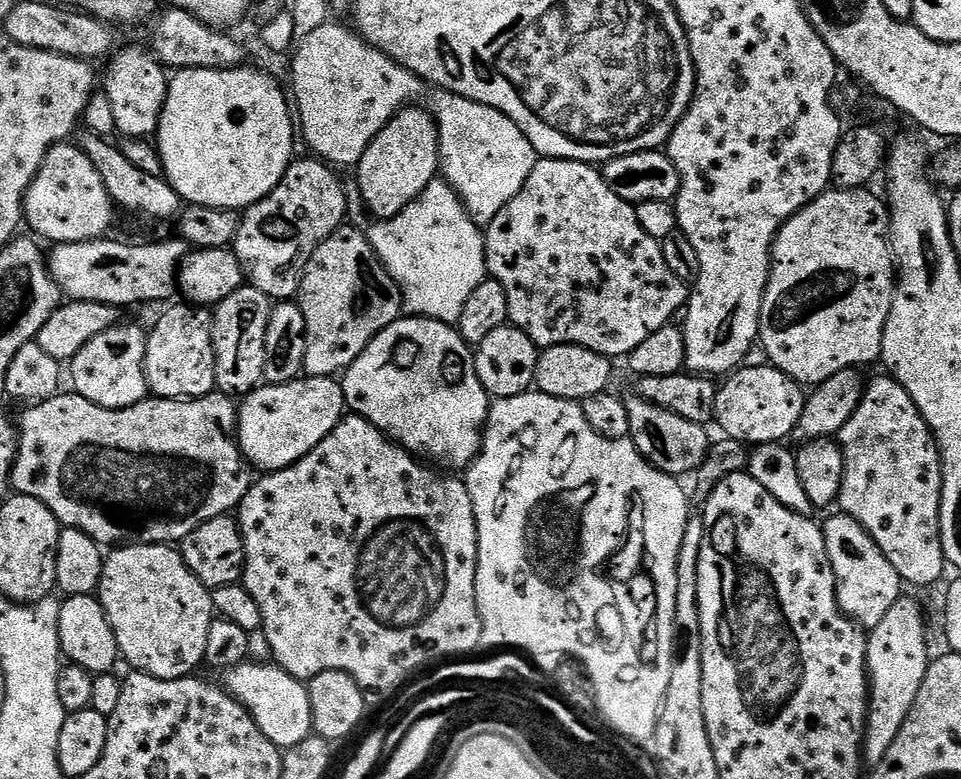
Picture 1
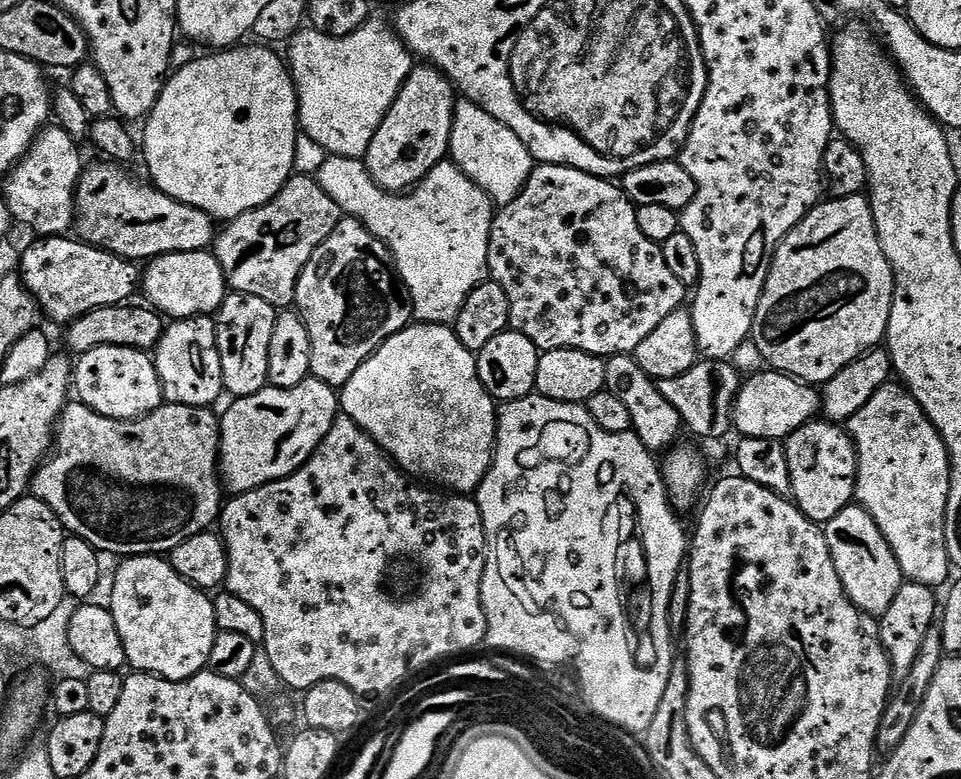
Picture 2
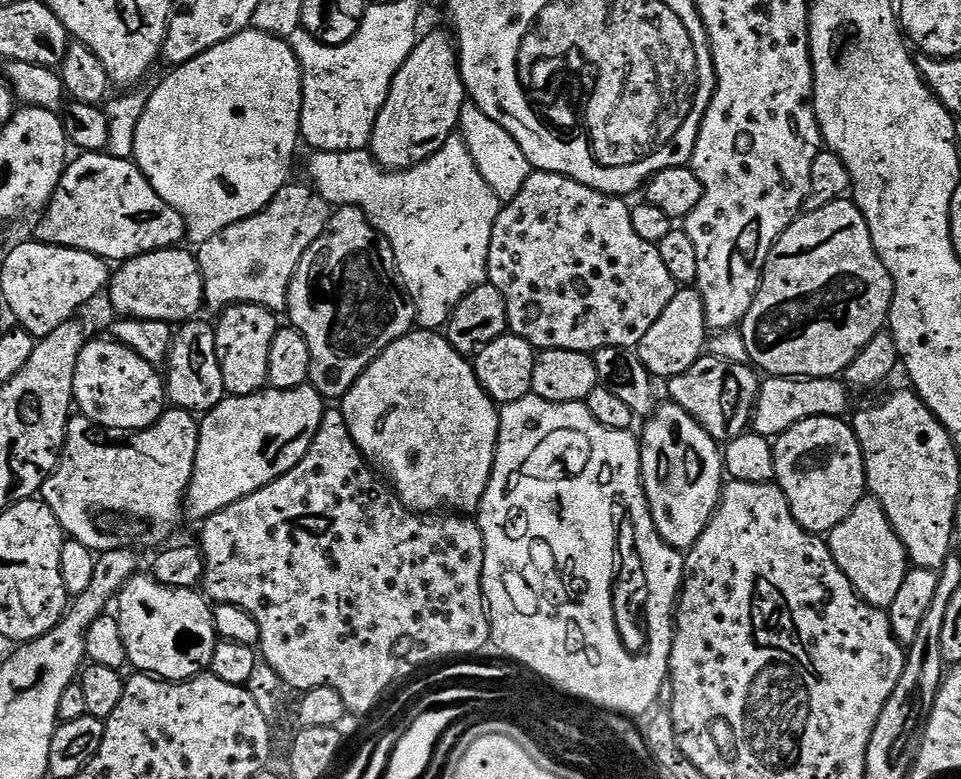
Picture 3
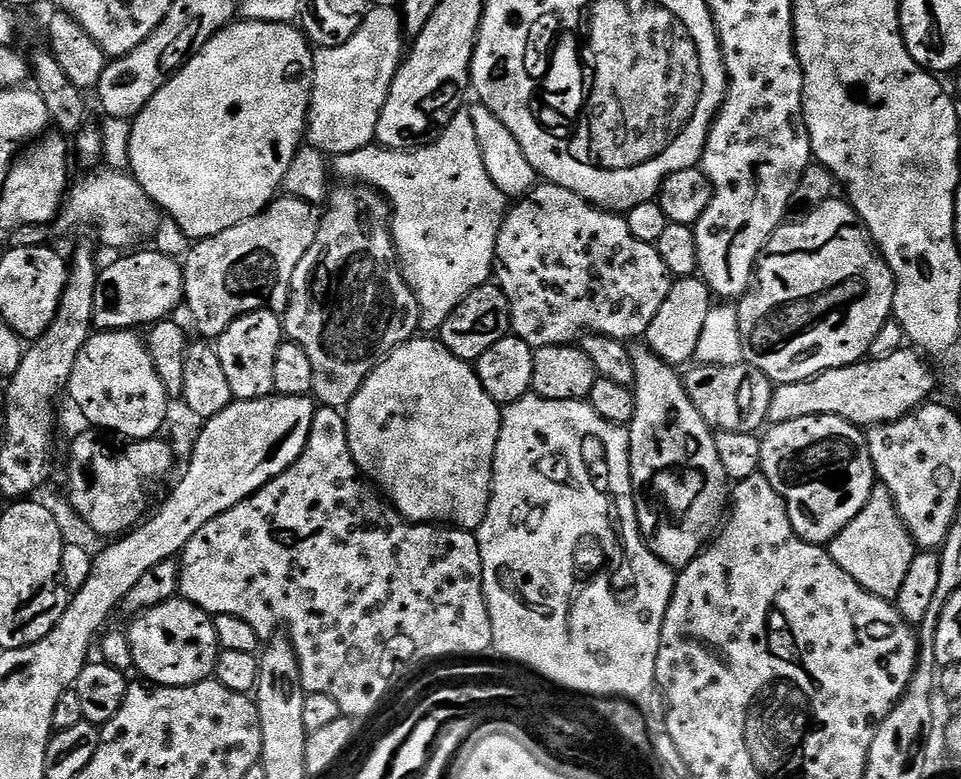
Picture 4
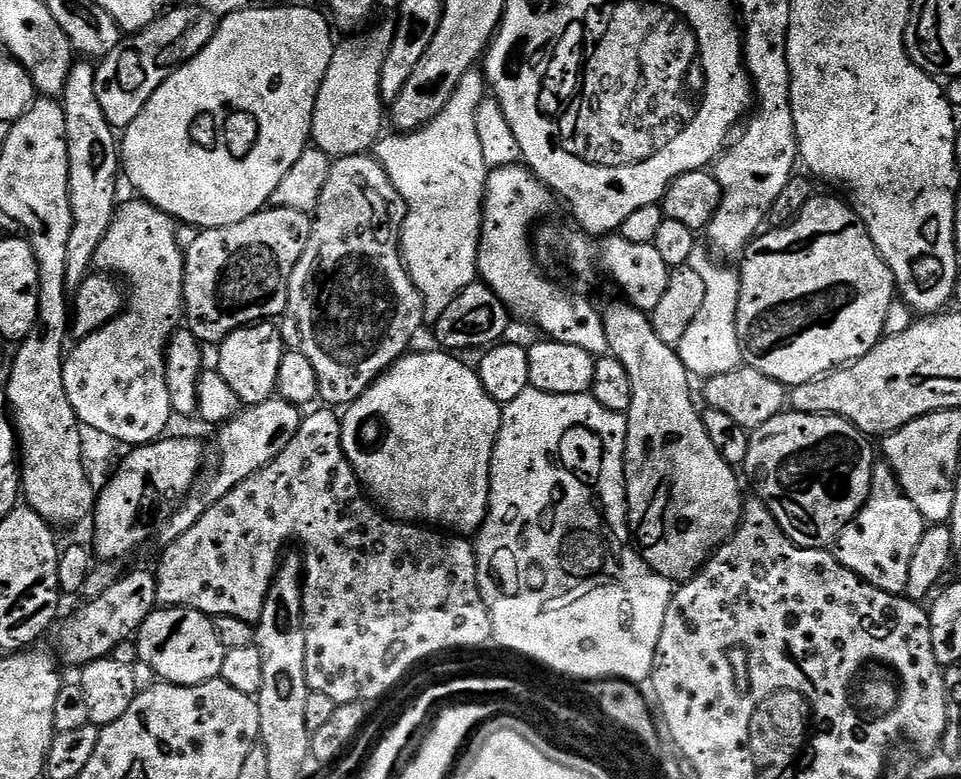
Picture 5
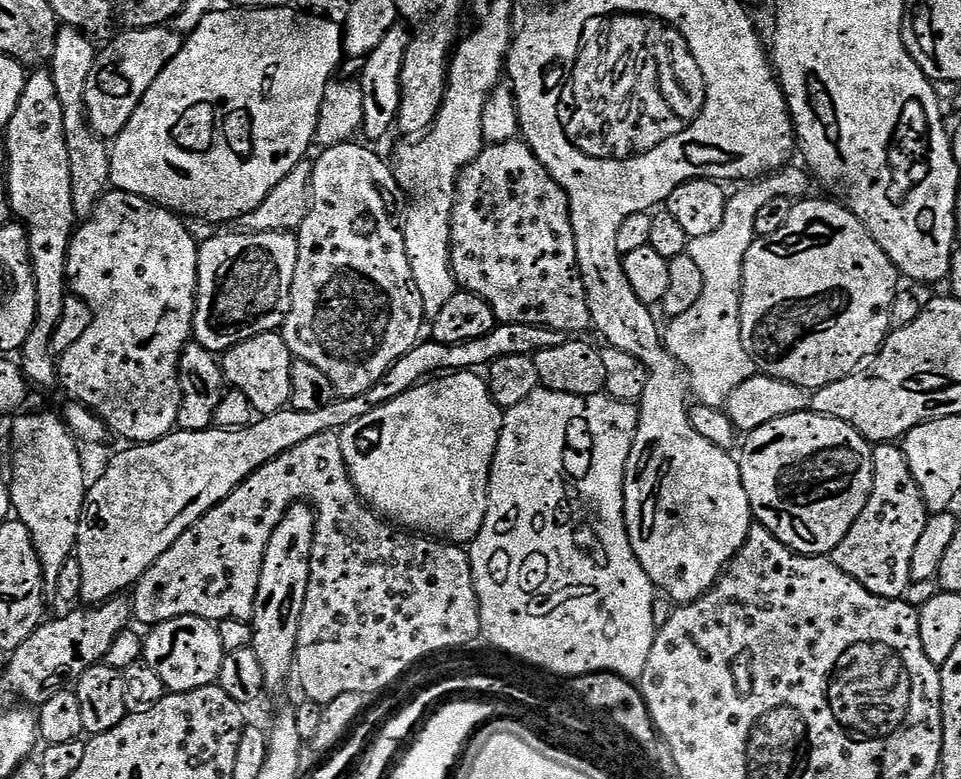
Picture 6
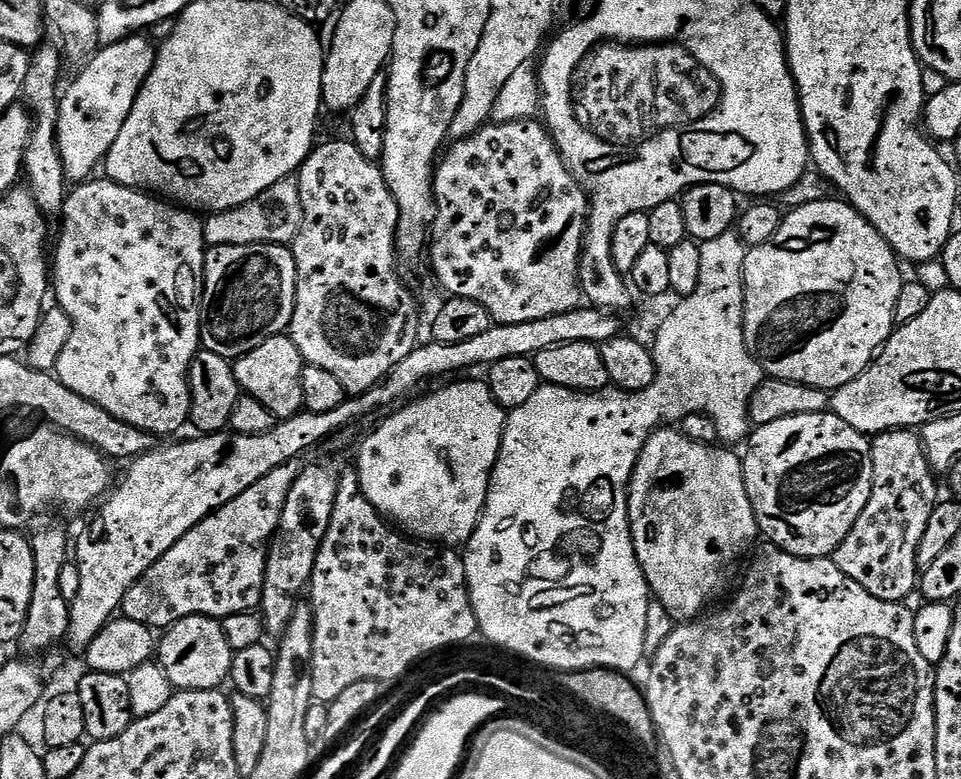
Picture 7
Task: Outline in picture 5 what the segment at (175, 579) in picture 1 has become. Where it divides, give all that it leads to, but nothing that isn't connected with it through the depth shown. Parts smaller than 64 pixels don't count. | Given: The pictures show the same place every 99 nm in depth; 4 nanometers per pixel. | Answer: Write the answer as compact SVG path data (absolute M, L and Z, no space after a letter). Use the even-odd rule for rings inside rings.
M157 607L140 627L136 641L139 663L157 672L161 681L193 688L207 680L215 680L222 670L224 647L212 625L213 617L193 608Z

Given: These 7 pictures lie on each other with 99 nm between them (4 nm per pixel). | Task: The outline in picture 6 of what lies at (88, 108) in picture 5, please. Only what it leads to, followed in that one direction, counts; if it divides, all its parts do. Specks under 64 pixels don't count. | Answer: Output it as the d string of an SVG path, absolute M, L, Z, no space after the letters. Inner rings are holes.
M61 25L57 29L55 54L50 61L50 71L62 105L64 132L69 150L72 180L73 210L79 219L87 219L97 202L111 185L112 161L107 143L89 126L85 110L86 84L96 65L97 45L87 33L76 26Z

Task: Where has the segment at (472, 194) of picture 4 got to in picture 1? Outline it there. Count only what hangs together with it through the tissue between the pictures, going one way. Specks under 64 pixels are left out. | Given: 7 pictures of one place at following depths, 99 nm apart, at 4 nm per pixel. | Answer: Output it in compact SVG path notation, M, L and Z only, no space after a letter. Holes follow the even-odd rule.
M443 178L430 182L430 186L406 210L392 220L376 220L366 228L368 241L386 266L396 283L400 285L402 308L409 316L425 316L427 320L441 320L443 324L455 325L462 318L462 306L474 290L486 278L488 263L484 257L484 232L468 216L460 195Z

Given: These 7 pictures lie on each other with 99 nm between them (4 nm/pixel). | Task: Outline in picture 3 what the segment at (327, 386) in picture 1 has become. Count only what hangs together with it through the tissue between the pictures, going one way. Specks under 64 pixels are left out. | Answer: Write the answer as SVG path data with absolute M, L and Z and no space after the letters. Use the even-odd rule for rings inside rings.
M311 386L302 388L265 387L249 396L228 396L218 406L203 413L199 421L200 438L192 481L186 497L189 521L203 522L226 506L254 494L282 474L286 474L310 450L326 411L326 401Z

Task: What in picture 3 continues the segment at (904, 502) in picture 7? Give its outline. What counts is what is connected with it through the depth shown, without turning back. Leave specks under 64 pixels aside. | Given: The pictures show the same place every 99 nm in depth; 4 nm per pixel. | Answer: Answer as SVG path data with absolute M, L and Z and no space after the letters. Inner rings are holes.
M866 494L860 499L858 506L850 510L848 517L838 522L838 526L834 526L831 532L827 533L826 543L828 549L832 551L834 562L840 567L842 574L846 574L846 578L854 586L856 593L870 606L887 610L894 602L895 596L898 595L898 589L902 586L902 578L906 578L910 561L890 518L886 518L884 507L872 495Z

